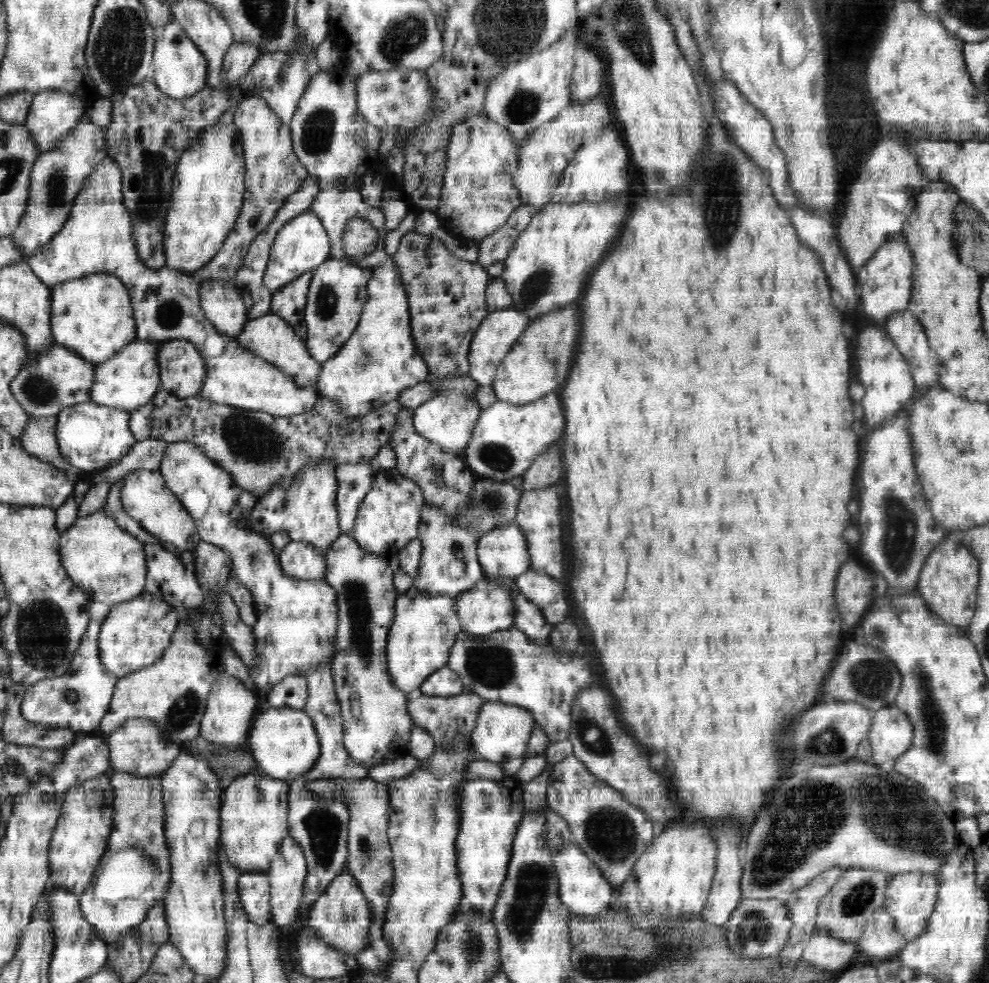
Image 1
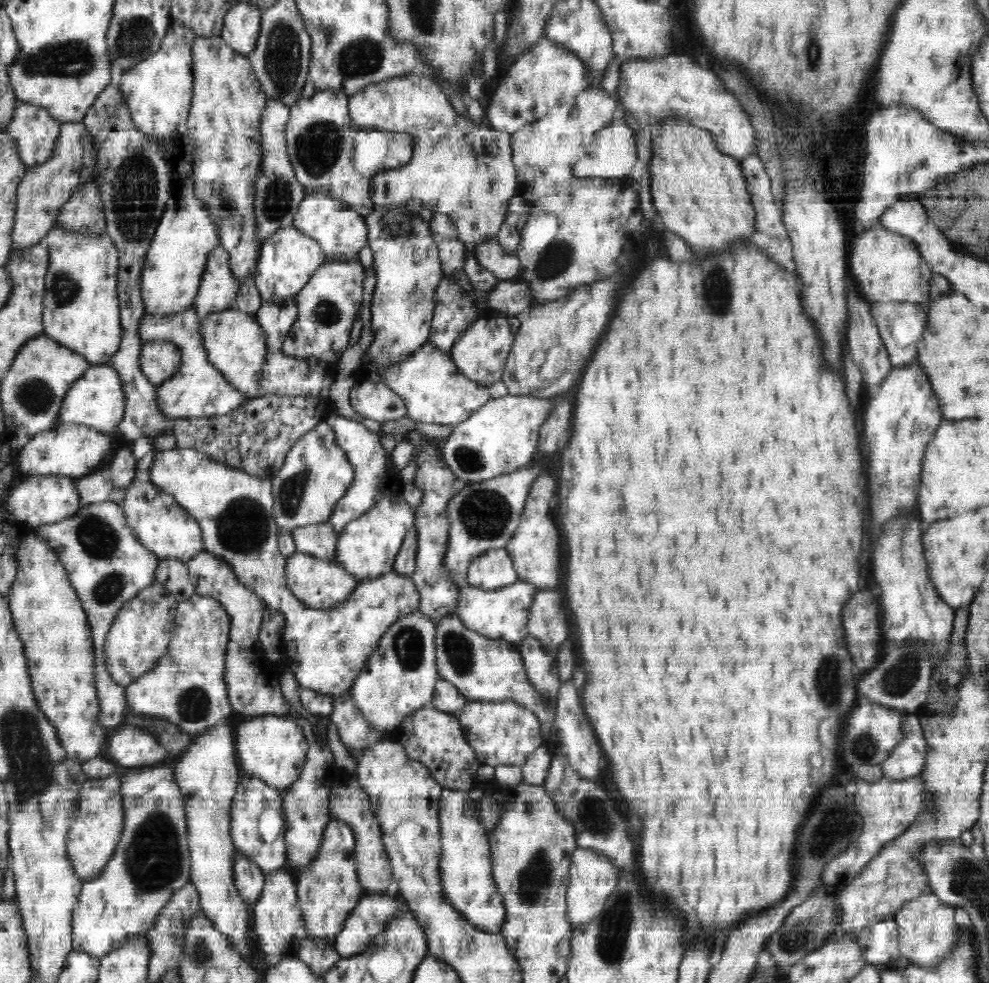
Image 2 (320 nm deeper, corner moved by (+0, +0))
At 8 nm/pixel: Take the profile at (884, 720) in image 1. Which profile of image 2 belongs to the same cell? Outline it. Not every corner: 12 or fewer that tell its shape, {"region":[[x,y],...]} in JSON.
{"region":[[919,712],[905,713],[904,741],[882,762],[883,776],[923,772],[928,744]]}

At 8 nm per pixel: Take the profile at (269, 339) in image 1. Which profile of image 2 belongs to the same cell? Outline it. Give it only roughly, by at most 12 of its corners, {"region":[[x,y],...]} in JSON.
{"region":[[208,314],[208,362],[258,397],[267,338],[254,314]]}

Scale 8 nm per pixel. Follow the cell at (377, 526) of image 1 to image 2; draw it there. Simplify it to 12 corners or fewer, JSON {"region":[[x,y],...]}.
{"region":[[396,487],[339,533],[357,581],[394,571],[416,507]]}

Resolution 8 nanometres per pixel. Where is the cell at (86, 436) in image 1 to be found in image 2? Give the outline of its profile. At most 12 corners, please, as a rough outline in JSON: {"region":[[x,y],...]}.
{"region":[[58,422],[21,449],[18,473],[83,477],[117,439]]}

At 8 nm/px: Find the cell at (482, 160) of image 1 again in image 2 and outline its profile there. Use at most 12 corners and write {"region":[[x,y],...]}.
{"region":[[426,72],[349,96],[358,127],[413,136],[376,174],[383,213],[428,208],[469,249],[516,194],[510,133],[458,115]]}

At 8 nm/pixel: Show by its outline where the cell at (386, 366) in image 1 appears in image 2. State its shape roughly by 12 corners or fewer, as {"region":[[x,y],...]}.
{"region":[[373,210],[374,340],[355,384],[428,341],[443,278],[430,223]]}

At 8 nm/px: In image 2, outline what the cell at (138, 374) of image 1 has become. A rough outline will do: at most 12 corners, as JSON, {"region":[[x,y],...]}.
{"region":[[94,364],[70,387],[58,422],[118,429],[122,379]]}

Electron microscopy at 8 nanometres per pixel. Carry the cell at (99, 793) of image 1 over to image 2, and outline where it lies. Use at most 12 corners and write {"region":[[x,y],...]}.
{"region":[[118,776],[83,782],[66,853],[84,881],[116,851]]}

